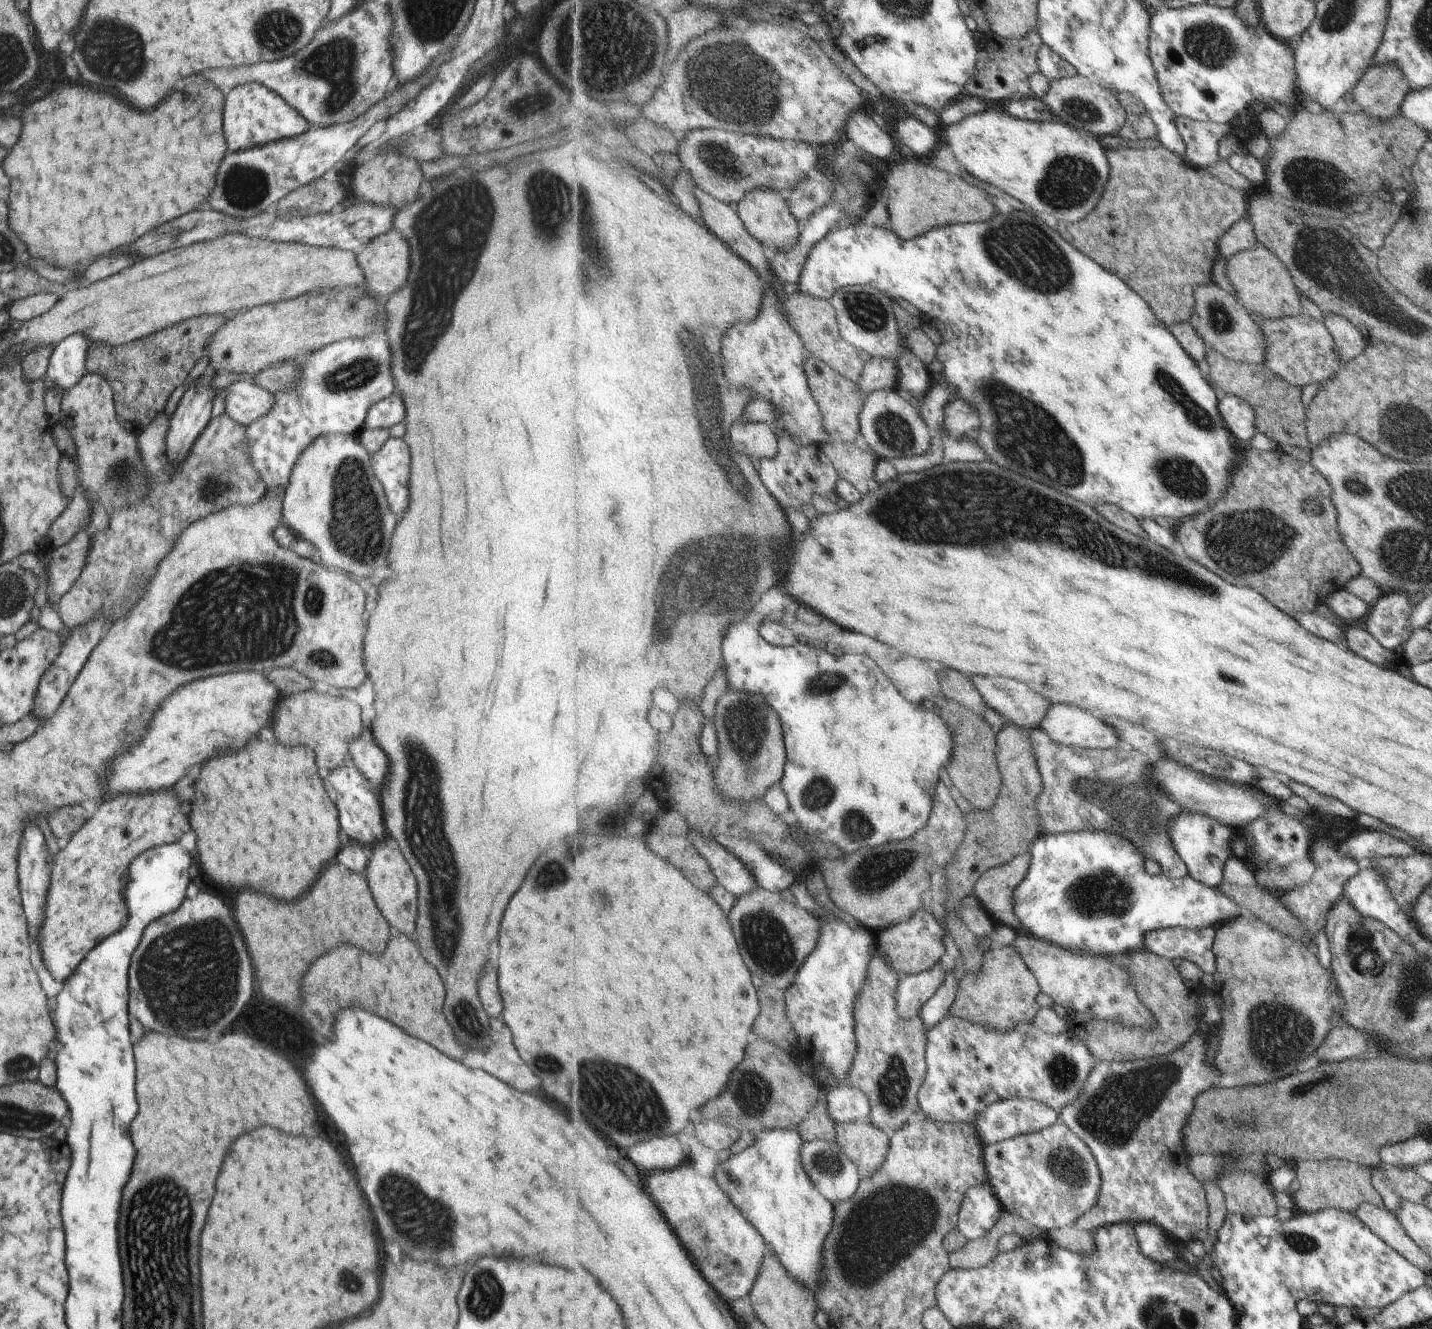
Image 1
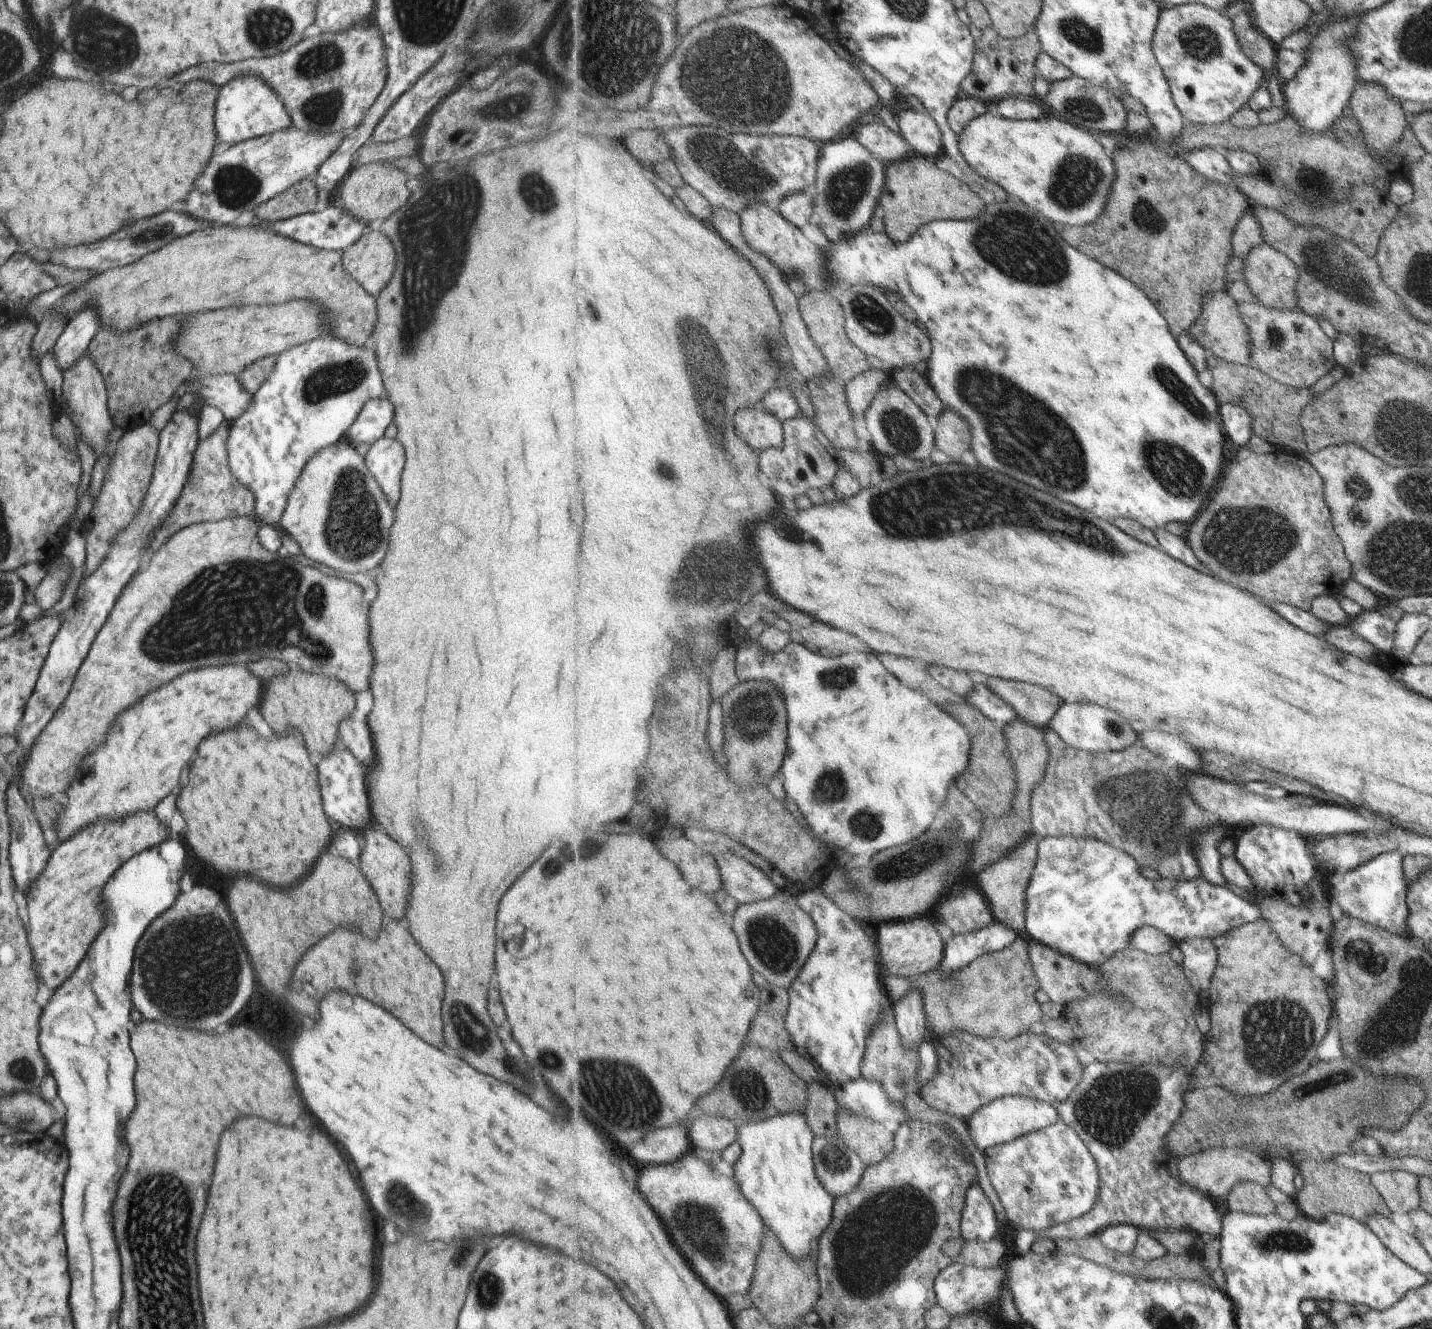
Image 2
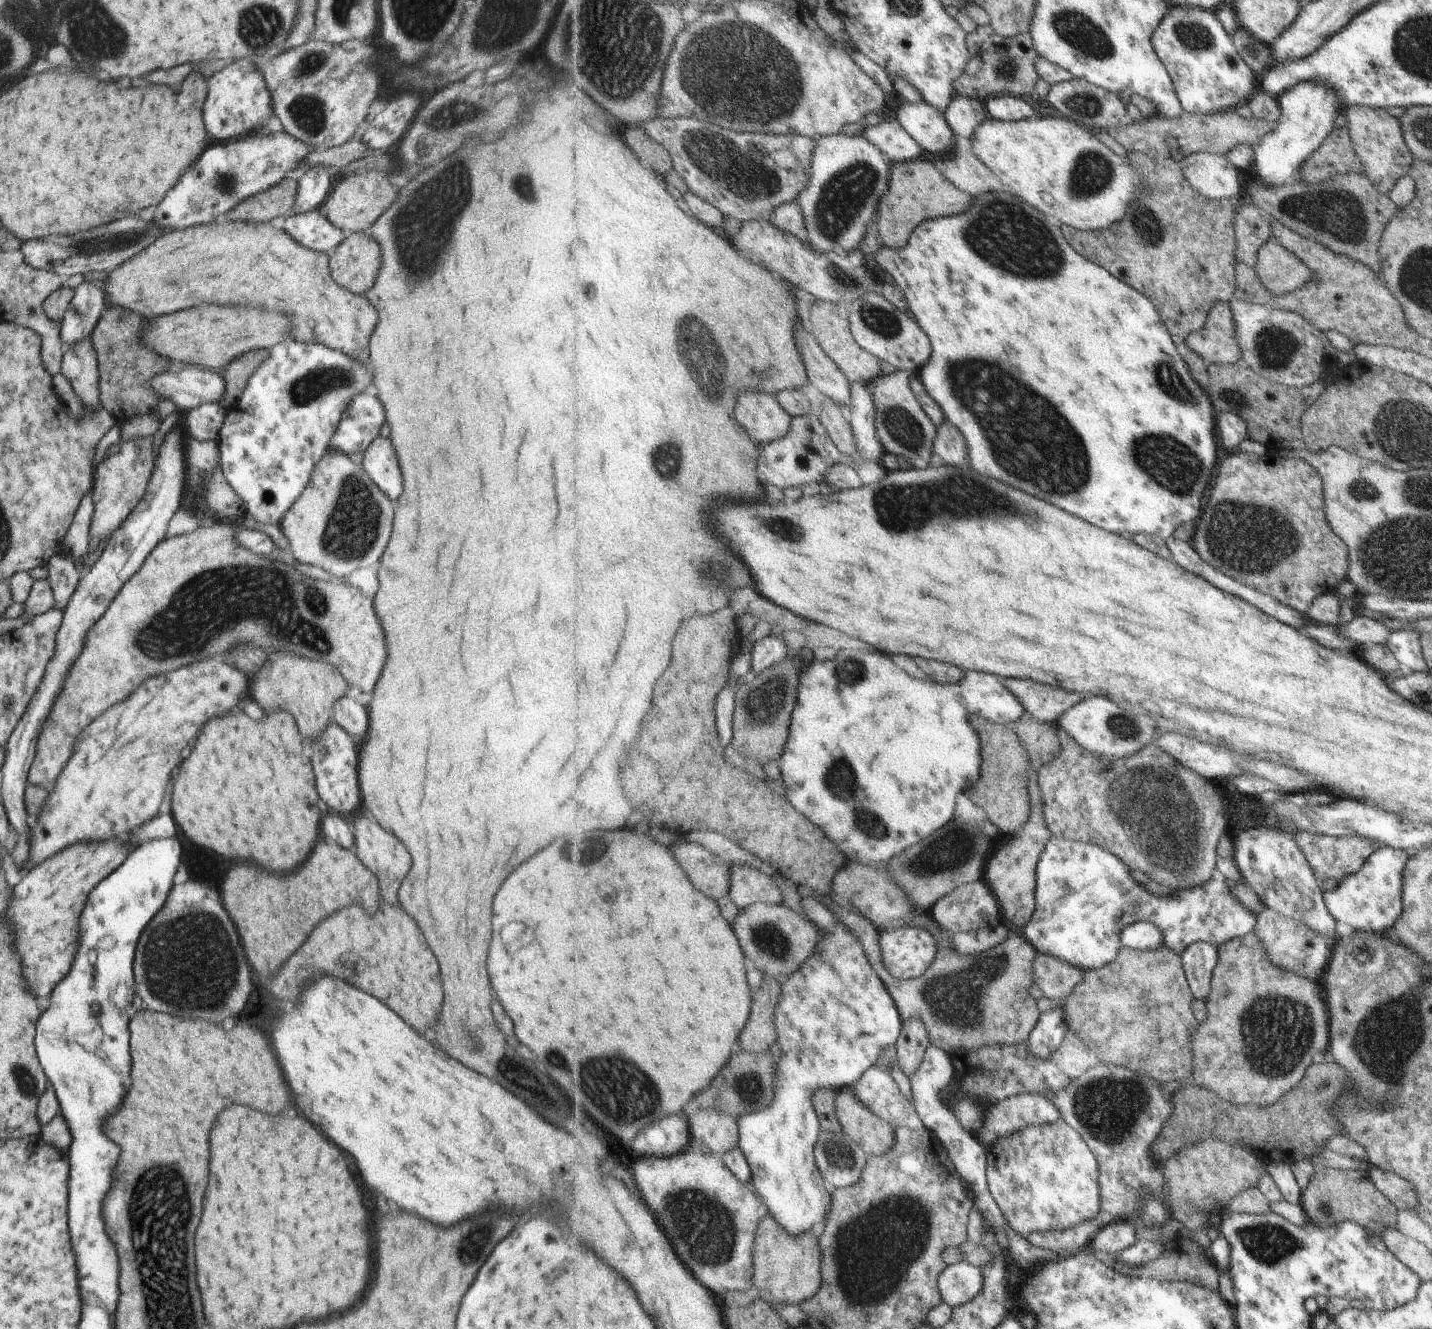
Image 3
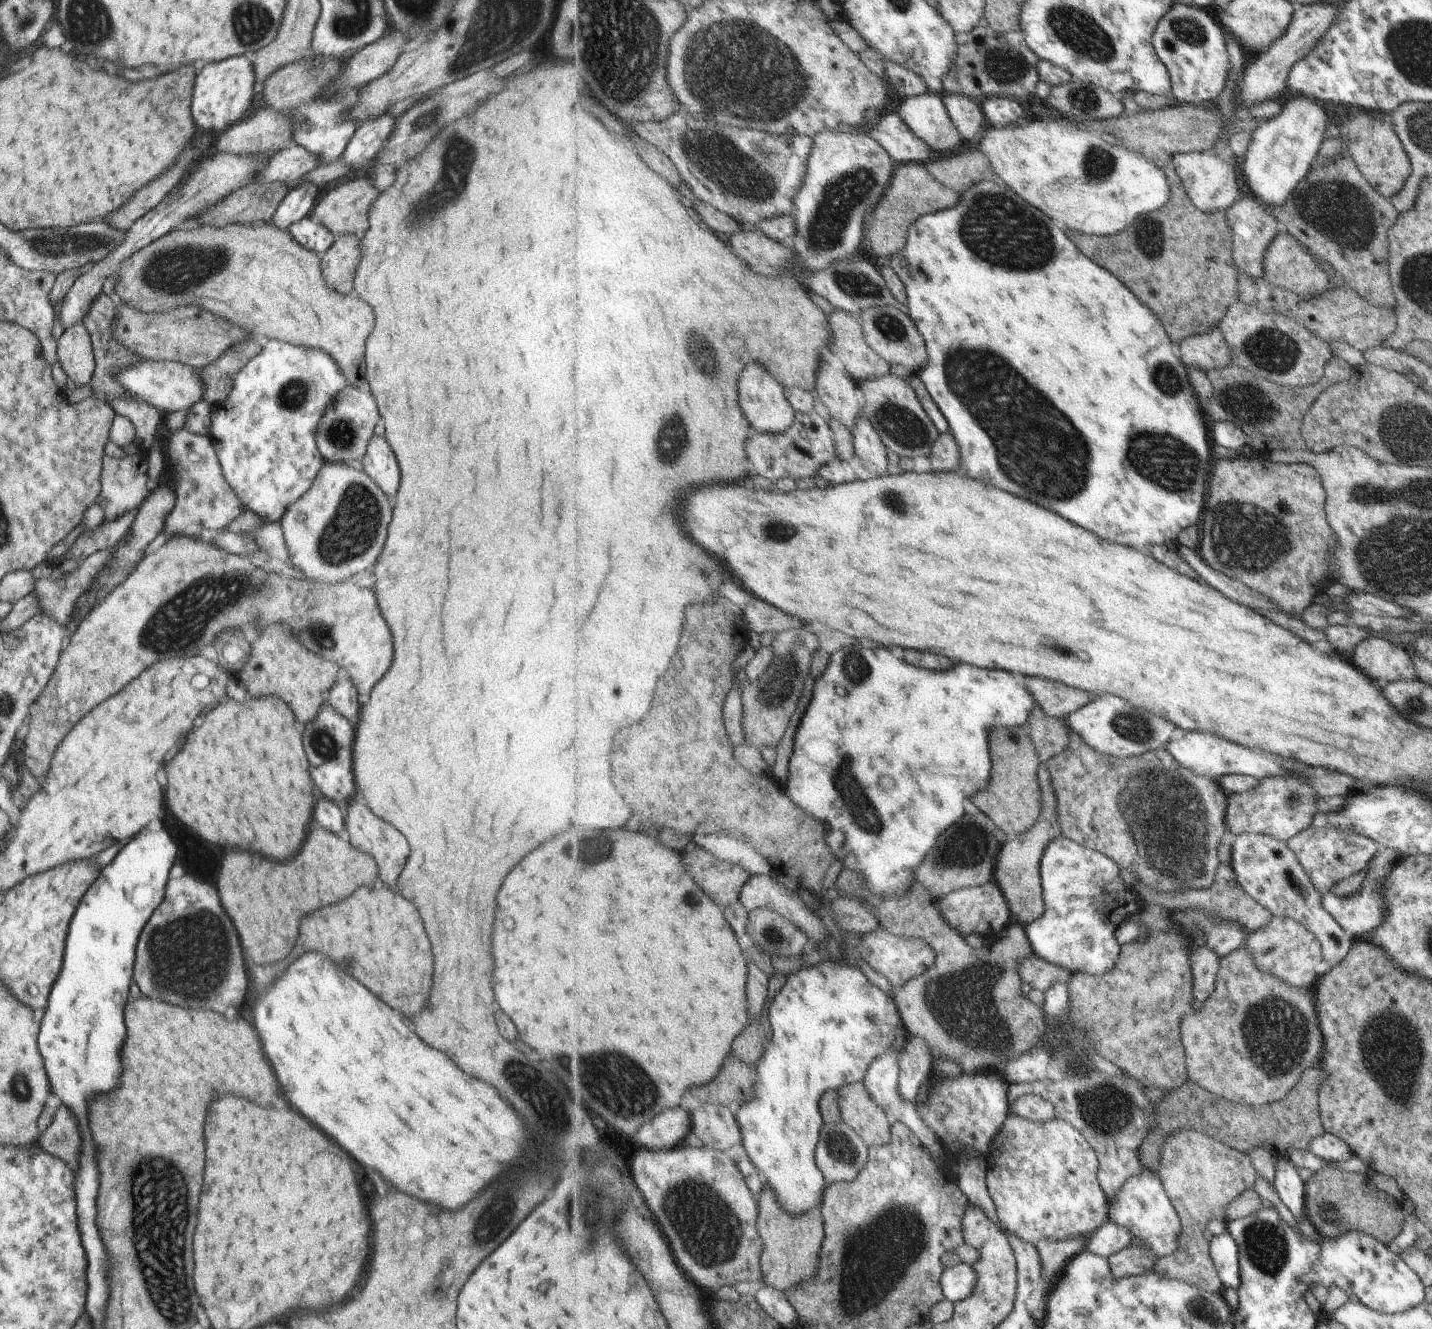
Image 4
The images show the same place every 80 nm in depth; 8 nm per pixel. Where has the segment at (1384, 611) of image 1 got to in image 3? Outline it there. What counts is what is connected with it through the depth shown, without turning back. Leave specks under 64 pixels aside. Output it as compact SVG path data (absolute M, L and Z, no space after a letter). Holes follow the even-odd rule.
M1354 615L1348 623L1337 625L1336 629L1357 646L1385 645L1389 634L1387 627L1367 616Z

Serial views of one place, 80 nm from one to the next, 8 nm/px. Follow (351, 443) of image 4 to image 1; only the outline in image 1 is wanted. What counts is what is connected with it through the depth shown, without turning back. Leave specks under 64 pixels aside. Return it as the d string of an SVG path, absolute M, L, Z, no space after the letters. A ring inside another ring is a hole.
M397 392L393 393L391 396L376 402L364 416L362 420L362 424L359 426L356 431L356 435L358 436L358 432L363 429L387 429L392 424L395 424L401 420L403 420L403 416L405 416L405 406L403 406L403 402L401 402L401 398L399 398L399 394Z

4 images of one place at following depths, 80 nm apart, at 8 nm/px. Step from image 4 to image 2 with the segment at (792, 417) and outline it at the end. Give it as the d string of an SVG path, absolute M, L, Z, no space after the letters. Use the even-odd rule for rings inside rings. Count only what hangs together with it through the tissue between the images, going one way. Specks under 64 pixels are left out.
M762 404L743 409L735 420L737 436L755 452L783 446L787 423L781 422L777 414L769 413Z

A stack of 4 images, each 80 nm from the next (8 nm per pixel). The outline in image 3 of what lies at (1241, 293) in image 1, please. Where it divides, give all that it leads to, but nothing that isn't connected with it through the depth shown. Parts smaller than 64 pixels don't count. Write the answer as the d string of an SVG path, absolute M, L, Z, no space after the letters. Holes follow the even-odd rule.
M1270 236L1257 250L1252 266L1261 286L1272 295L1286 295L1310 282L1310 270Z

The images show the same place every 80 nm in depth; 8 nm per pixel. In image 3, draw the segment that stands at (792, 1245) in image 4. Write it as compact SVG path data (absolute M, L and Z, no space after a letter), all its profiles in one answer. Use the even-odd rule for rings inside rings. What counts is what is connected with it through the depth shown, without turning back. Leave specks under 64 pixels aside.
M766 1213L762 1223L758 1228L758 1238L757 1238L757 1248L755 1248L754 1252L754 1286L758 1291L758 1297L755 1300L765 1301L768 1305L777 1304L777 1302L781 1302L781 1304L801 1304L803 1300L809 1300L809 1298L813 1298L813 1296L817 1296L819 1294L819 1290L821 1290L822 1283L822 1250L820 1249L820 1241L819 1234L821 1234L821 1230L817 1232L805 1233L799 1237L791 1236L773 1217L770 1213Z

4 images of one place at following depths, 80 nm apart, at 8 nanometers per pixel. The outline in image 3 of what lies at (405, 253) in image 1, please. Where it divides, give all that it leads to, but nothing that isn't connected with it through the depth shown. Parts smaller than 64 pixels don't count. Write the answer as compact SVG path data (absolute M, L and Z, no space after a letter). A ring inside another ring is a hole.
M348 233L339 246L329 255L328 267L332 279L353 294L363 295L367 288L371 288L382 259L380 244L371 238L370 234Z

